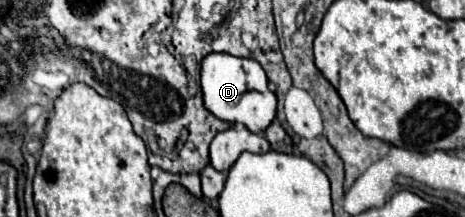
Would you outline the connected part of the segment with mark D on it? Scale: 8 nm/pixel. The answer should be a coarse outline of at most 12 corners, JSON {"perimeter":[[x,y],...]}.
{"perimeter":[[251,58],[201,60],[205,108],[261,134],[277,98]]}

